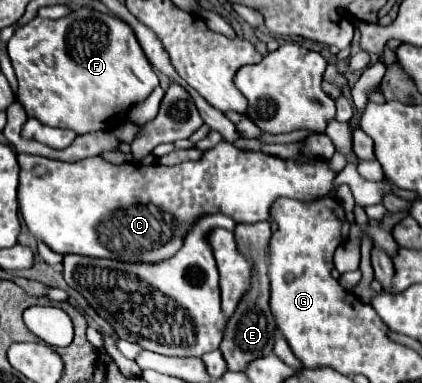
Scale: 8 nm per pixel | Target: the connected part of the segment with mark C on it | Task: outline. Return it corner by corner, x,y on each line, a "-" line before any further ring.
221,142
215,148
207,150
203,154
201,160
197,162
183,162
177,166
139,166
139,164
111,164
107,160
103,160
101,156
93,156
93,158
83,158
77,162
59,162
59,160
49,160
43,156
31,156
31,154
19,154
19,166
21,166
21,178
19,178
19,210
21,216
29,228
29,232
43,244
47,244
53,252
59,254
83,254
83,256
97,256
97,258
115,258
115,260
125,260
125,262
159,262
165,258
171,258
183,244
183,236
187,234
187,230
191,228
191,224
209,212
223,212
227,216
231,216
235,222
243,222
243,224
255,224
259,220
269,220
269,208
273,204
275,198
279,196
287,196
287,198
295,198
295,200
303,200
303,202
311,202
315,198
325,196
331,188
333,188
333,178
335,172
329,170
325,160
315,160
311,164
295,164
291,160
281,160
275,156
269,156
265,152
245,152
235,148
229,142

